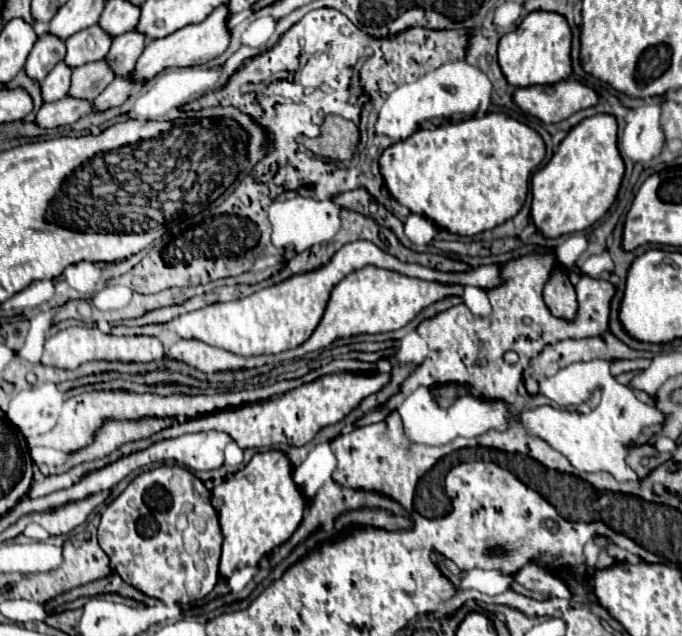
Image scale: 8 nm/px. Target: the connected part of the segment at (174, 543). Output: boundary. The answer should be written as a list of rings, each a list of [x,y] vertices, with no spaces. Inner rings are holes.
[[[157,467],[139,475],[131,485],[107,505],[99,523],[99,545],[111,559],[117,575],[135,589],[163,603],[191,603],[209,595],[219,581],[219,555],[221,555],[221,529],[217,511],[211,505],[211,493],[205,485],[183,467]]]

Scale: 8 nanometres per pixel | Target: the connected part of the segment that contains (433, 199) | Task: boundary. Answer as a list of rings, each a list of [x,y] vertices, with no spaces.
[[[489,113],[483,117],[447,123],[431,131],[415,131],[411,137],[389,145],[379,159],[379,167],[391,197],[399,205],[407,207],[411,213],[431,219],[437,227],[447,229],[449,233],[473,237],[505,223],[519,213],[529,191],[531,173],[537,169],[543,157],[545,143],[537,131],[507,117],[505,113]]]

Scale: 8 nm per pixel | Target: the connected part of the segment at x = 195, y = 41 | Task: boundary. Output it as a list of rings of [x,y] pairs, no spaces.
[[[221,5],[217,7],[203,23],[199,25],[189,25],[183,27],[179,31],[175,31],[169,37],[163,39],[155,39],[149,41],[145,45],[145,51],[141,53],[135,69],[131,71],[131,79],[133,83],[141,83],[141,81],[149,81],[153,79],[157,73],[161,73],[167,67],[191,67],[191,65],[203,65],[211,59],[215,59],[217,55],[221,55],[229,45],[229,29],[227,29],[227,7]]]

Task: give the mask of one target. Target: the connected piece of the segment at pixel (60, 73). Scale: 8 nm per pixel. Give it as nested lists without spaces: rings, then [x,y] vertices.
[[[65,63],[55,65],[55,69],[47,75],[47,79],[41,81],[41,97],[43,97],[43,103],[53,103],[57,99],[67,97],[69,79],[71,79],[71,69]]]

